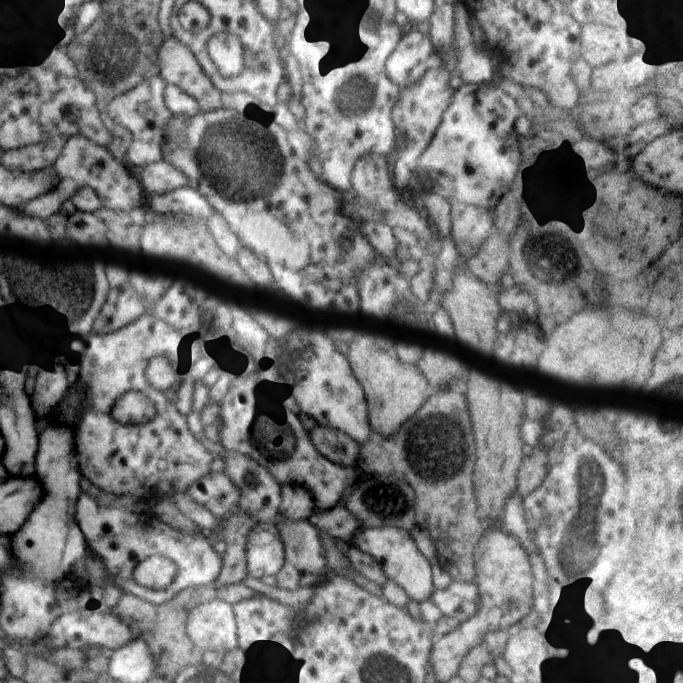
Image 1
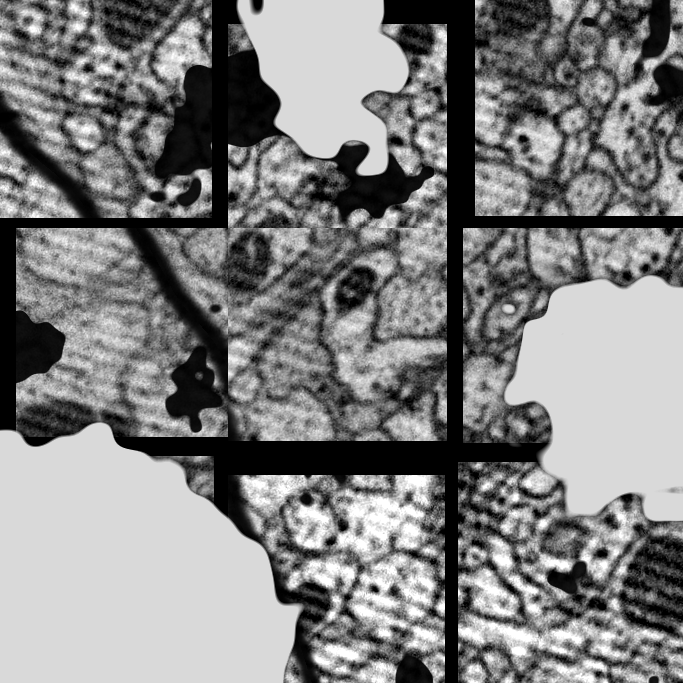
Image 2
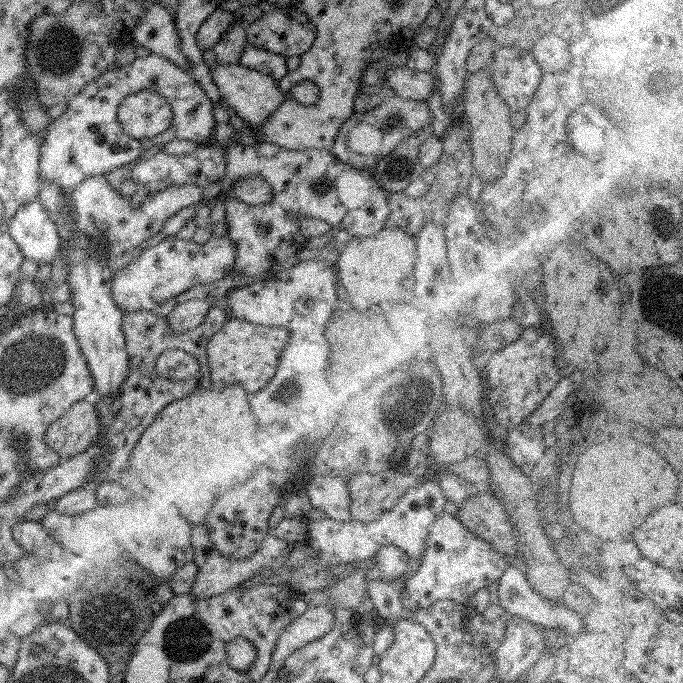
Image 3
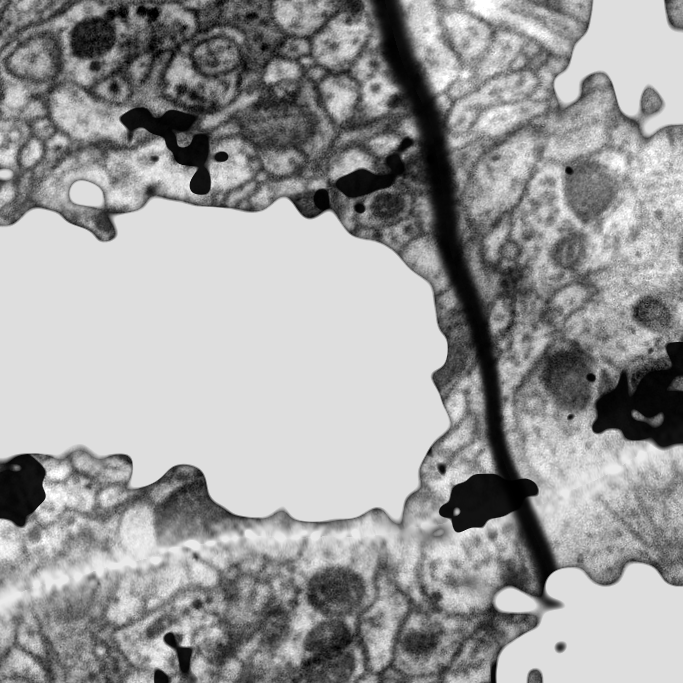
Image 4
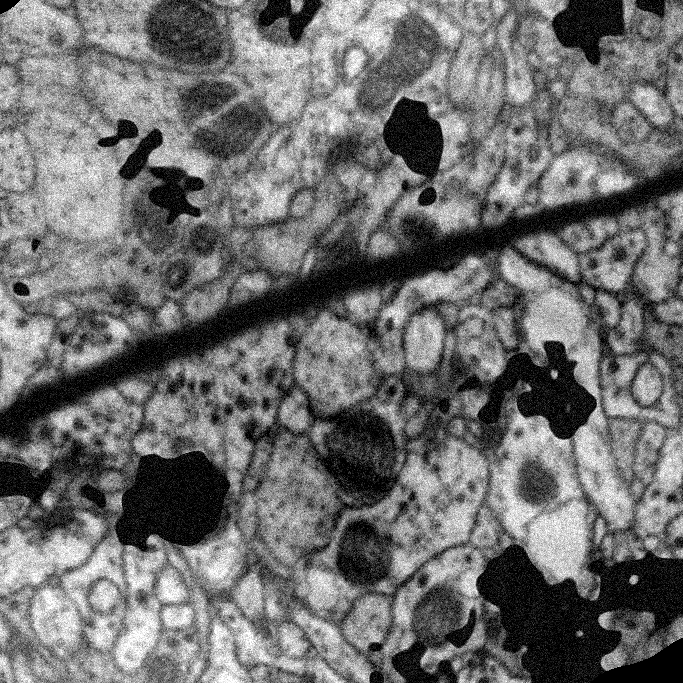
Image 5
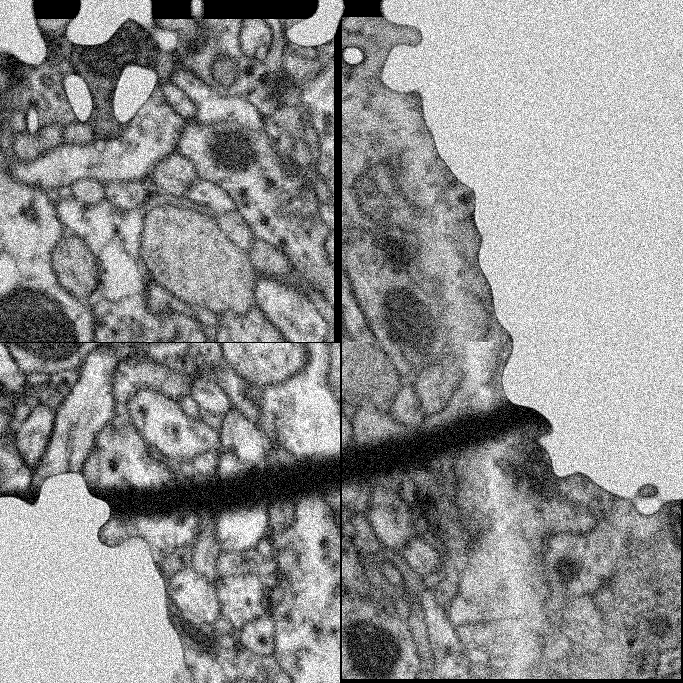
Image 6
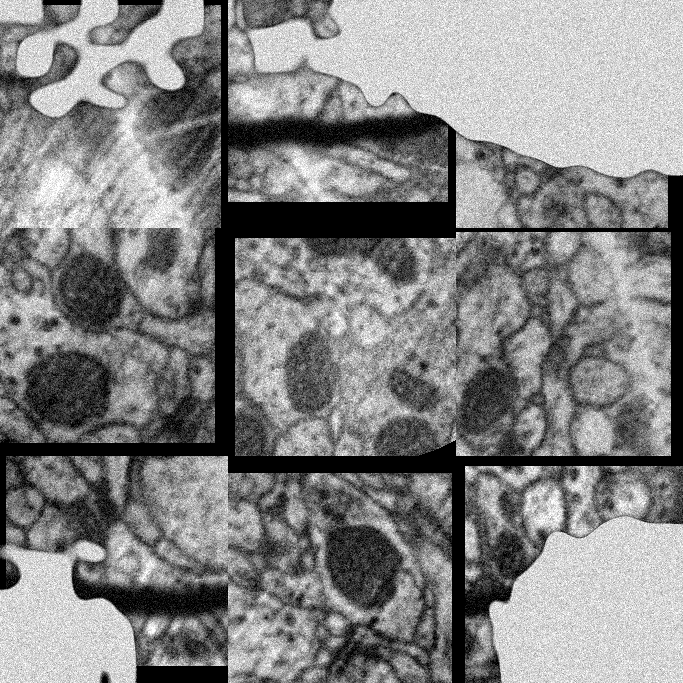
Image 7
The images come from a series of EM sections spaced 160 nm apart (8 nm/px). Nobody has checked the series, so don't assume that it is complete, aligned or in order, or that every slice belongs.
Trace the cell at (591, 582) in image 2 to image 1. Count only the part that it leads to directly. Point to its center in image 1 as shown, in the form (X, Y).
(120, 540)

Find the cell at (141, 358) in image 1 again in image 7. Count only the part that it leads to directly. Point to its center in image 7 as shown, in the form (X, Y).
(369, 572)

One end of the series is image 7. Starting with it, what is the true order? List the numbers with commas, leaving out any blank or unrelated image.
7, 5, 4, 1, 6, 3, 2

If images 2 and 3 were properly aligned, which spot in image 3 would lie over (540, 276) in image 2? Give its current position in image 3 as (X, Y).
(127, 357)

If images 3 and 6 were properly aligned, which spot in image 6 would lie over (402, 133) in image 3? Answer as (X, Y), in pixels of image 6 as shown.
(383, 499)

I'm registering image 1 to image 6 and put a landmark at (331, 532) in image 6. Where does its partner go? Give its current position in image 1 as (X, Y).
(345, 572)

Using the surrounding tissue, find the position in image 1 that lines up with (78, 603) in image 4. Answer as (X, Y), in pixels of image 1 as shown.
(120, 38)

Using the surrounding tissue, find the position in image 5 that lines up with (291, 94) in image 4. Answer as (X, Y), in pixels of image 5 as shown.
(584, 314)

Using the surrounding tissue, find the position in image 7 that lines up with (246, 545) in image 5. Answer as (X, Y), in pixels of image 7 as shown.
(130, 505)

